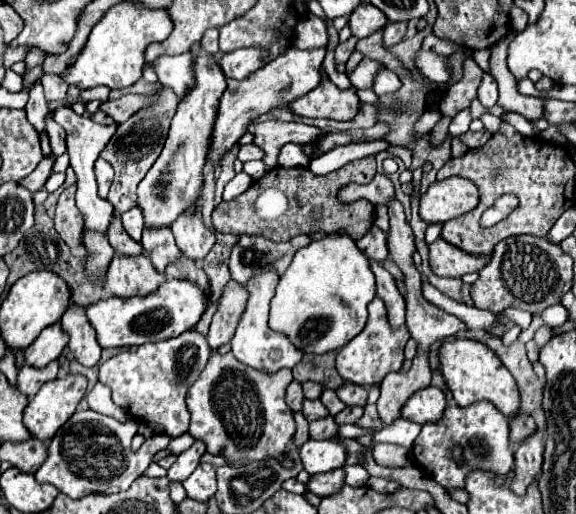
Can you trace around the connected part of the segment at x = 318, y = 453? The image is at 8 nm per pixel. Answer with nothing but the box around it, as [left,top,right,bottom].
[299,439,347,475]

